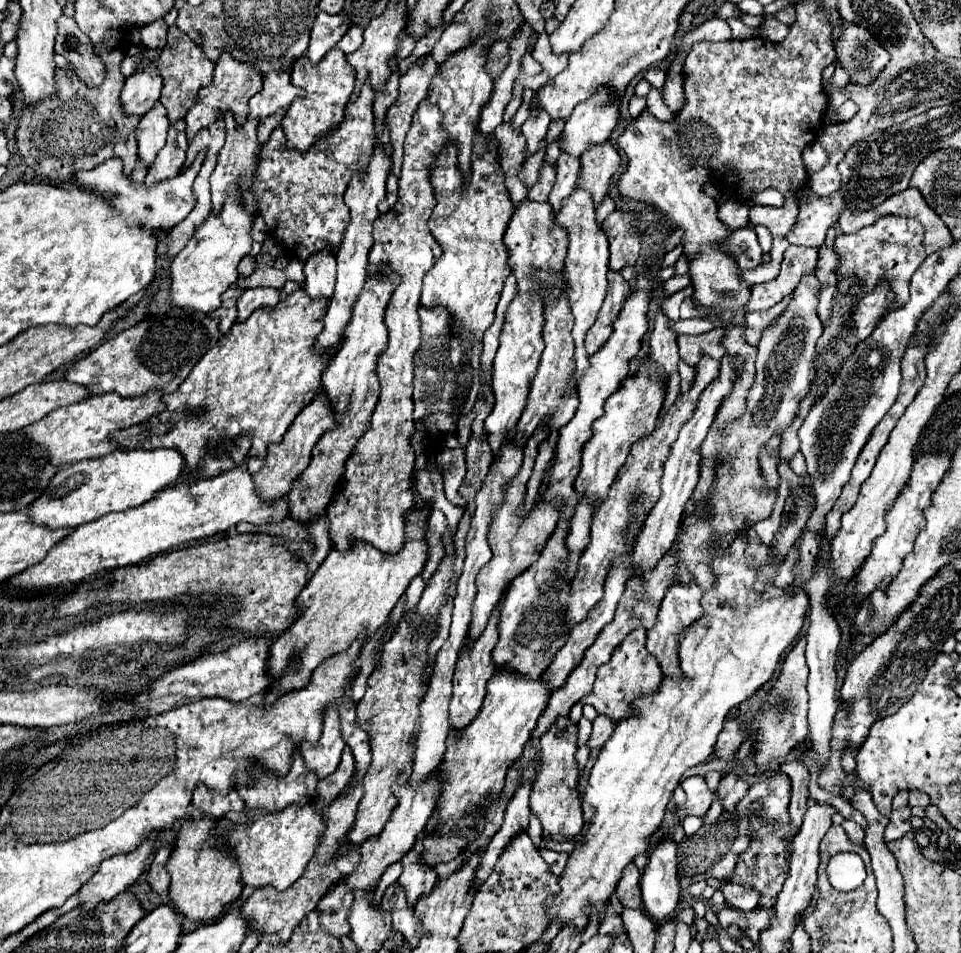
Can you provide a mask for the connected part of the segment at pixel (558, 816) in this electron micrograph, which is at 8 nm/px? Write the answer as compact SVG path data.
M558 718L558 722L540 738L542 746L542 764L538 778L532 786L532 796L530 796L530 810L538 816L542 828L544 828L544 838L554 840L554 842L568 842L574 840L582 826L582 806L578 798L578 764L576 764L576 736L578 728L570 722L570 718Z

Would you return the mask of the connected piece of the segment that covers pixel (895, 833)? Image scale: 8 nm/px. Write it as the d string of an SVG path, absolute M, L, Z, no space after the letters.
M910 806L892 810L890 824L888 824L886 832L884 832L884 840L890 842L890 840L902 838L902 836L906 836L908 832L912 832L912 822L910 822L910 818L912 818L912 814L910 814Z

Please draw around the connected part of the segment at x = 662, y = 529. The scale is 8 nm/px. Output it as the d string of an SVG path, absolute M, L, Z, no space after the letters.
M722 358L720 364L722 364L720 376L700 394L694 414L690 416L690 420L686 420L686 426L682 426L678 440L670 450L670 458L666 460L662 474L662 496L644 522L642 538L638 538L638 546L634 546L634 570L630 570L630 576L640 576L640 572L644 570L652 570L654 564L658 564L662 556L670 550L678 534L680 514L684 510L684 504L690 500L700 476L700 444L704 442L710 424L714 422L714 414L718 414L718 406L722 406L722 398L730 394L730 386L734 384L734 378L738 376L738 368L742 366L742 358Z

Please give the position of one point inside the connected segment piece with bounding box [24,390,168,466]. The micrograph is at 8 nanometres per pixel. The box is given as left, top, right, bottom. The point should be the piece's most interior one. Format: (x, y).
(84, 430)

